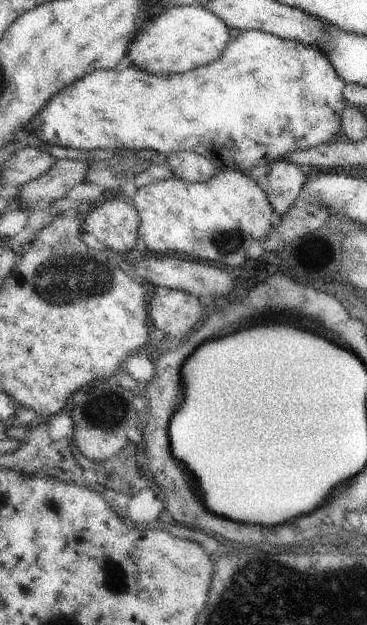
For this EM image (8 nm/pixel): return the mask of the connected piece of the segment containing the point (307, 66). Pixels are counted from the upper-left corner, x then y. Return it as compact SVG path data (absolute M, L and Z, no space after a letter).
M247 30L241 32L237 37L232 37L227 43L225 55L217 61L211 61L203 67L191 69L187 73L179 73L179 75L149 75L141 73L137 69L131 67L129 58L125 56L122 61L119 71L117 68L111 70L97 70L83 77L81 81L77 81L75 85L67 87L65 91L61 91L57 97L53 97L40 111L37 117L33 118L25 127L27 133L31 133L51 145L59 145L71 149L79 149L79 151L95 151L95 149L147 149L147 151L156 151L156 153L164 153L166 155L173 152L193 152L201 157L207 158L217 168L233 169L238 172L246 172L252 170L255 166L271 165L275 161L283 158L287 153L299 151L299 149L311 149L325 142L332 142L335 139L342 137L342 111L348 104L343 97L343 88L347 85L344 77L334 68L333 62L330 62L330 57L325 55L325 51L321 51L321 47L317 45L309 45L309 43L299 43L299 41L285 41L277 35L269 35L269 33L261 33L261 30Z

